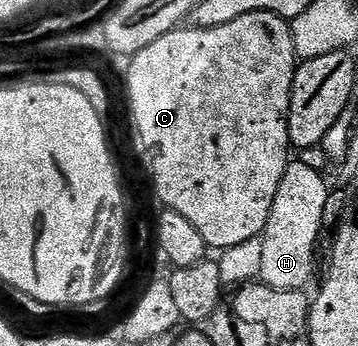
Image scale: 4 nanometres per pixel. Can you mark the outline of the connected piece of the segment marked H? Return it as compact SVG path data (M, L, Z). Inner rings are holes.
M300 160L290 161L285 169L261 237L263 259L260 279L264 285L277 291L302 291L310 282L315 266L317 240L323 232L323 212L331 189L323 177L322 171L312 169Z

